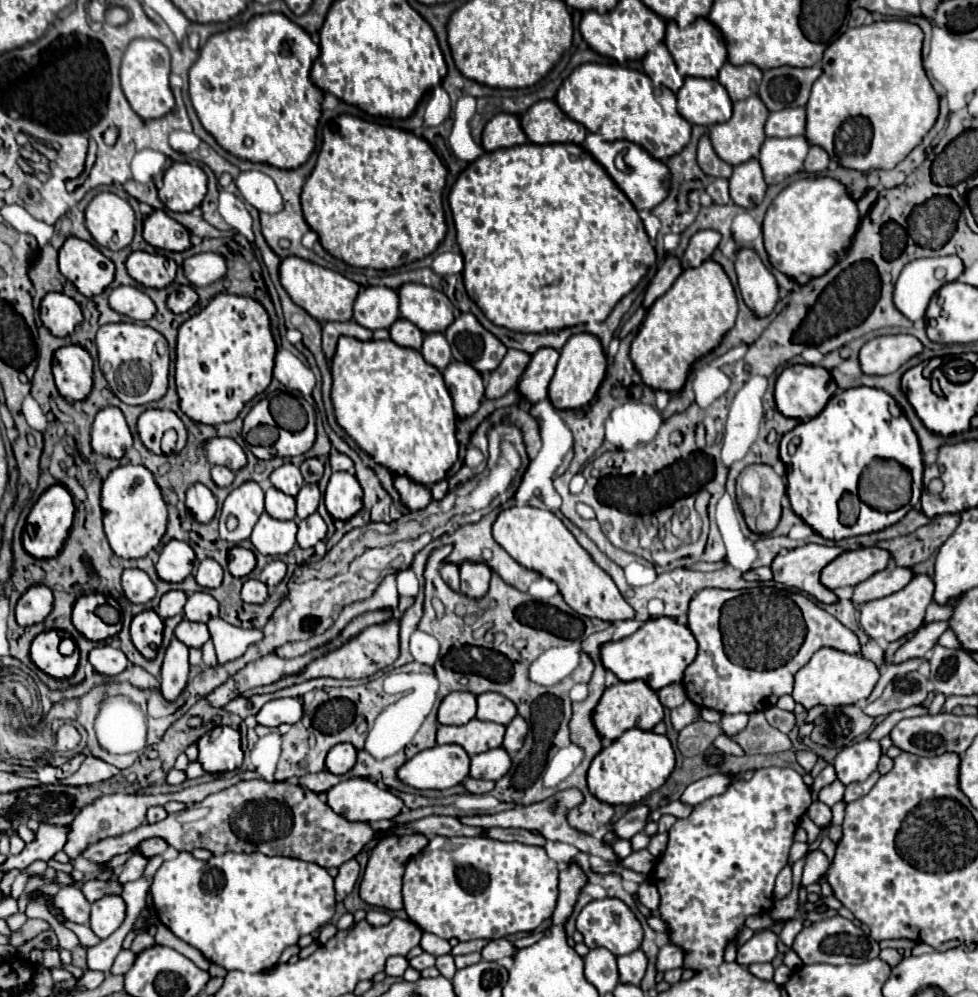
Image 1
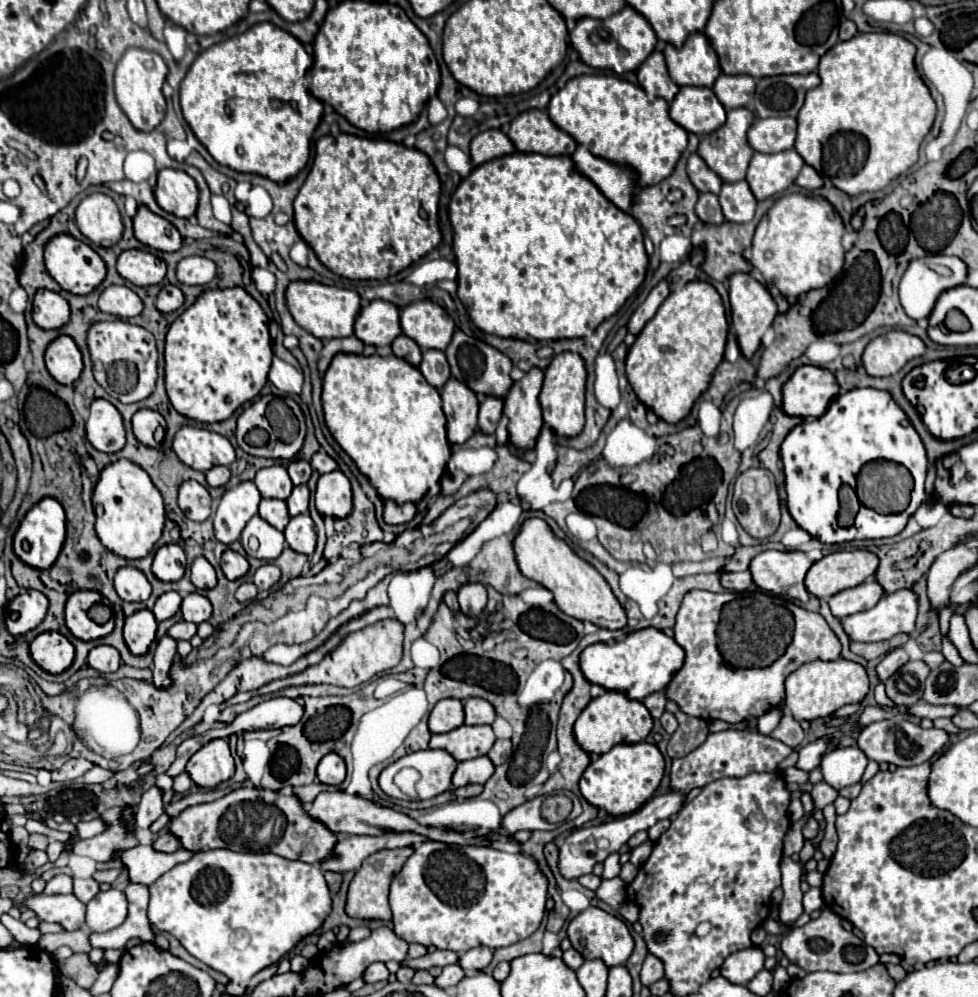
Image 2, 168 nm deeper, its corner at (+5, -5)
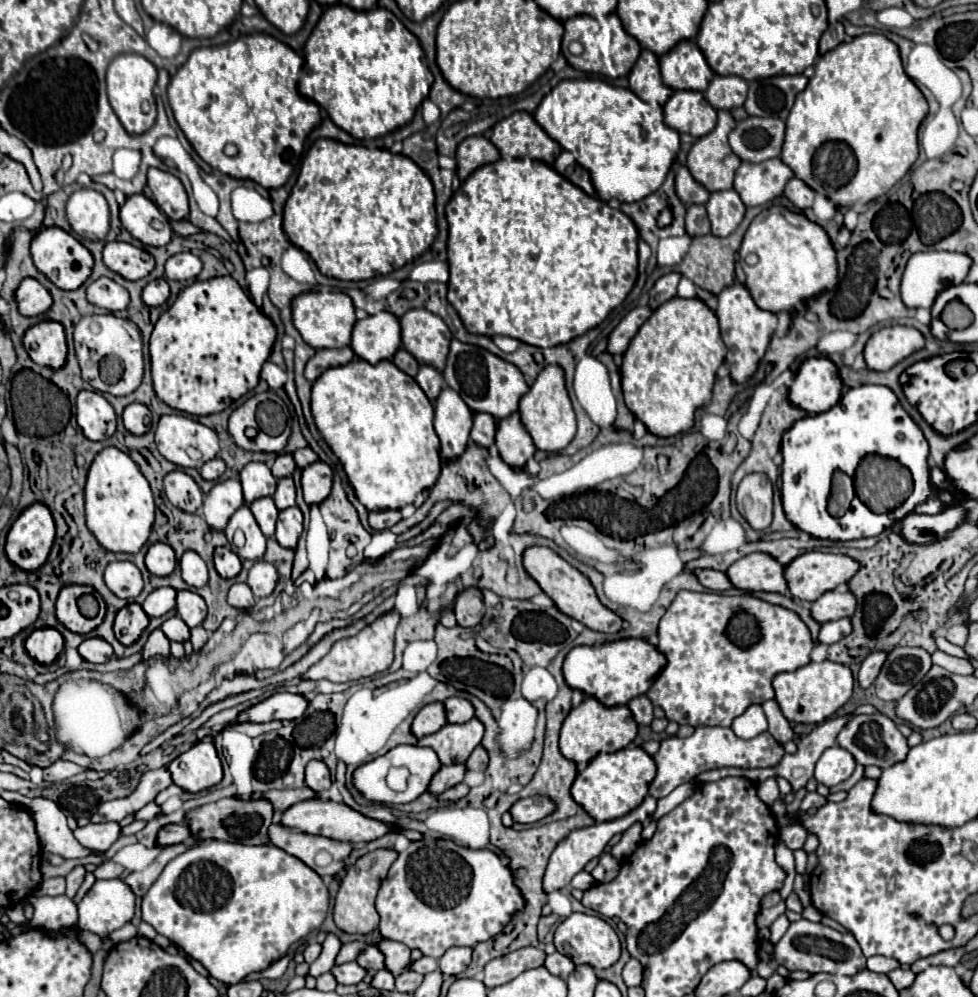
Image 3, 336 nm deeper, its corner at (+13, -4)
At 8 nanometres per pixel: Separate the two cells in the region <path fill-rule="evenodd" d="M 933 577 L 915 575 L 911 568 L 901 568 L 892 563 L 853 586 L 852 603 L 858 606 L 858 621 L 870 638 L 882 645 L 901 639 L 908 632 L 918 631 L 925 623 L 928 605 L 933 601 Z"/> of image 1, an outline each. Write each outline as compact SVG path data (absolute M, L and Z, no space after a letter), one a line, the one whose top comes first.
M888 563L884 570L876 572L861 584L853 586L852 603L861 606L866 602L890 596L890 594L902 590L914 576L911 568L901 568L901 566Z
M926 574L915 575L902 590L858 606L860 626L870 638L882 645L901 639L901 636L905 636L908 632L918 631L925 623L926 609L933 601L934 587L933 577Z

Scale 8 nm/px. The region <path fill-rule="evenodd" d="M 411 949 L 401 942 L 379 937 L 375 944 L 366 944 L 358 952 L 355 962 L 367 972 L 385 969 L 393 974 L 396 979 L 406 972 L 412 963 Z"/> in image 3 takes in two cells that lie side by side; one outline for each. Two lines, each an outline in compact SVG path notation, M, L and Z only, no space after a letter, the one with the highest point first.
M379 937L374 946L384 956L384 969L391 972L395 979L409 969L410 963L412 963L411 949L405 944Z
M367 943L365 948L358 952L355 962L367 972L384 969L384 956L381 955L381 951L374 944Z

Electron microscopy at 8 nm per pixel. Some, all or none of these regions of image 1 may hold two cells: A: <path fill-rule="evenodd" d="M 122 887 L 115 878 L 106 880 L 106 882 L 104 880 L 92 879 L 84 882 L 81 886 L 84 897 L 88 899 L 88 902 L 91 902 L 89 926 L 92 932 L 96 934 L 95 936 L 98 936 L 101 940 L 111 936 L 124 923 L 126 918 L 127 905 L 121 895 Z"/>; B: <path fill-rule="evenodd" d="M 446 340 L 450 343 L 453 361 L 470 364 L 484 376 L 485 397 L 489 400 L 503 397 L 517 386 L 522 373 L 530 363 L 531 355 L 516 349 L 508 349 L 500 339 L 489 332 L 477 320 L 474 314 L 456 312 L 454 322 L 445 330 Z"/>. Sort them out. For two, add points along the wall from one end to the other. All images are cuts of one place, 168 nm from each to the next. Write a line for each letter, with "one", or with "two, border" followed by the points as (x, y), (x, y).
A: two, border (120, 895), (107, 894), (91, 903)
B: two, border (509, 349), (497, 366), (484, 376)

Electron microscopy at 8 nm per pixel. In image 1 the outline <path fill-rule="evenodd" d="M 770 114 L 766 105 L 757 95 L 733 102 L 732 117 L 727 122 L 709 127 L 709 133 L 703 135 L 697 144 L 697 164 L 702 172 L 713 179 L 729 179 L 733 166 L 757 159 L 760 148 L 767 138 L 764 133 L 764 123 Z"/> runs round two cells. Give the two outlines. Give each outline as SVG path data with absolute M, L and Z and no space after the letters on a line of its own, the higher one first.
M757 95L733 102L732 117L727 122L714 124L708 128L710 143L712 143L714 151L716 151L716 155L732 167L744 164L748 160L757 159L760 148L765 143L765 138L767 138L764 133L764 123L770 114L766 105Z
M703 135L697 144L697 164L706 176L710 178L729 179L733 167L716 155L709 135Z

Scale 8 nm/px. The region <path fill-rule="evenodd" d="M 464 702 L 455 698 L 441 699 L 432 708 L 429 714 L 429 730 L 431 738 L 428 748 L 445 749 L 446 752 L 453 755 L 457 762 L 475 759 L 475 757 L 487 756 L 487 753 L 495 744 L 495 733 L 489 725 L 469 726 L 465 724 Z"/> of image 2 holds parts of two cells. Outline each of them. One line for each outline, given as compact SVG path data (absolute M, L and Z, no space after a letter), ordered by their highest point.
M455 698L441 699L429 714L431 734L449 733L465 724L464 702Z
M461 725L449 733L431 734L428 748L445 749L457 762L487 756L495 744L495 733L489 725Z

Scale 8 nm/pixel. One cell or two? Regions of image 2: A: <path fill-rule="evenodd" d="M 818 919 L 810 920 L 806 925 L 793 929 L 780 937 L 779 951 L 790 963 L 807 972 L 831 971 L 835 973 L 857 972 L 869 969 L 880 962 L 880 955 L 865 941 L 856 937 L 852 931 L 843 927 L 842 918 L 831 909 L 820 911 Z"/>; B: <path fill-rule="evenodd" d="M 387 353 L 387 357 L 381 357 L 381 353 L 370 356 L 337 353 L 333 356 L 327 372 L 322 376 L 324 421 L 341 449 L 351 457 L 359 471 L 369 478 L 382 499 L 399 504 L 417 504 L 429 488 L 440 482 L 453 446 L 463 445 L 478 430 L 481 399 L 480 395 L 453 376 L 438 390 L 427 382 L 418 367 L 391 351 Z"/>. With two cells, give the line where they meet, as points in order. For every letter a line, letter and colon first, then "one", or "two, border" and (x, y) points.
A: one
B: two, border (439, 390), (441, 407), (446, 419), (446, 436), (453, 445)

